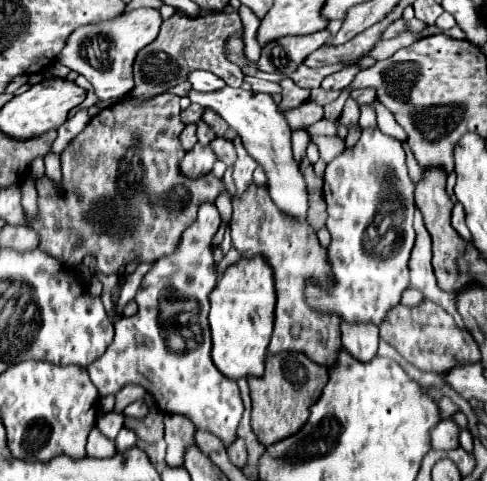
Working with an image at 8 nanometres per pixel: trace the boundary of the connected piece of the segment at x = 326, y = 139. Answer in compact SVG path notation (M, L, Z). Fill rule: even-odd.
M315 136L311 138L311 141L315 142L319 146L319 152L321 152L321 158L325 162L331 162L337 154L341 154L345 150L345 140L336 136Z

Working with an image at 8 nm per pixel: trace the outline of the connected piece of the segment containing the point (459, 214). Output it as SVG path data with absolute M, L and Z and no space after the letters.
M455 202L455 208L453 208L453 228L459 232L459 236L463 240L471 240L471 234L465 226L465 212L463 212L463 206L459 202Z

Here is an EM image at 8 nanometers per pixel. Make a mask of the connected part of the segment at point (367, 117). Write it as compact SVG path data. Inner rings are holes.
M365 104L360 107L359 125L362 129L377 126L375 111L371 104Z

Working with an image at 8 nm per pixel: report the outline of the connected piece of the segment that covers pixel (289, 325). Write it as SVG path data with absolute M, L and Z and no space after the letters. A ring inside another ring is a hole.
M251 184L241 196L233 198L231 238L241 256L261 254L267 258L275 272L277 306L269 352L275 354L283 350L297 350L307 354L317 364L333 364L341 346L339 326L343 320L339 320L335 314L323 316L321 312L311 312L303 296L307 280L315 280L315 284L323 284L323 288L331 284L331 262L327 260L327 248L319 244L315 230L307 222L295 222L295 218L283 214L269 198L265 186Z

